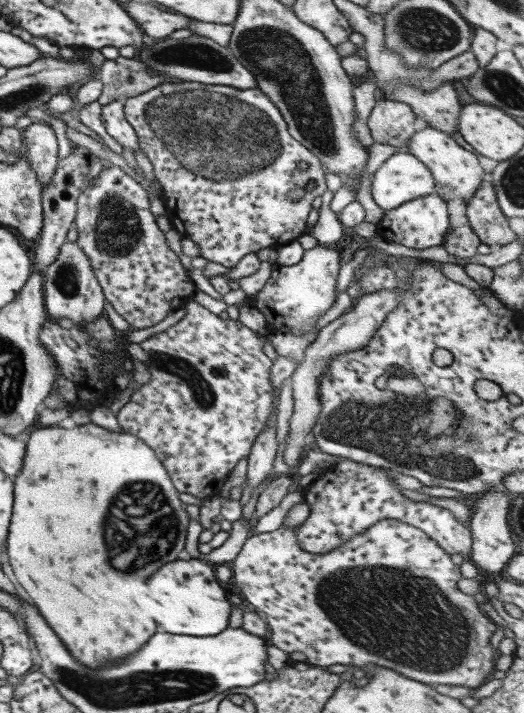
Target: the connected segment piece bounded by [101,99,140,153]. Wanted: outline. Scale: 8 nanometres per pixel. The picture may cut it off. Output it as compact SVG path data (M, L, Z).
M120 99L101 108L101 121L106 132L121 146L129 148L133 153L139 148L139 137L124 114L125 99Z

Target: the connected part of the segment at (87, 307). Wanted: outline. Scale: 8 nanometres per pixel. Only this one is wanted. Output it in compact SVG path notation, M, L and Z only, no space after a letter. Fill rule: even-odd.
M68 241L60 247L55 259L45 268L45 307L47 314L54 320L68 318L73 326L87 328L88 324L100 315L103 310L105 294L96 274L93 273L91 262L78 241Z

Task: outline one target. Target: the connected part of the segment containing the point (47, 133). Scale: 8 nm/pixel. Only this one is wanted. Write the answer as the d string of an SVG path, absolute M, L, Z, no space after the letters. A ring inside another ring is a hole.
M34 120L24 130L27 144L27 157L31 167L38 174L43 188L49 183L58 164L58 143L55 132L50 125Z

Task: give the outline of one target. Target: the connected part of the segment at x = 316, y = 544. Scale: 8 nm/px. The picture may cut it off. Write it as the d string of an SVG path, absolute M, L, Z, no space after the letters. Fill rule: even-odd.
M350 459L328 467L312 484L302 491L303 500L310 506L310 516L300 527L296 527L296 538L300 548L312 554L326 554L334 548L353 542L357 534L364 532L375 522L396 519L423 530L449 554L461 554L465 559L471 554L473 543L471 530L449 509L408 499L396 484L378 467L362 465Z

